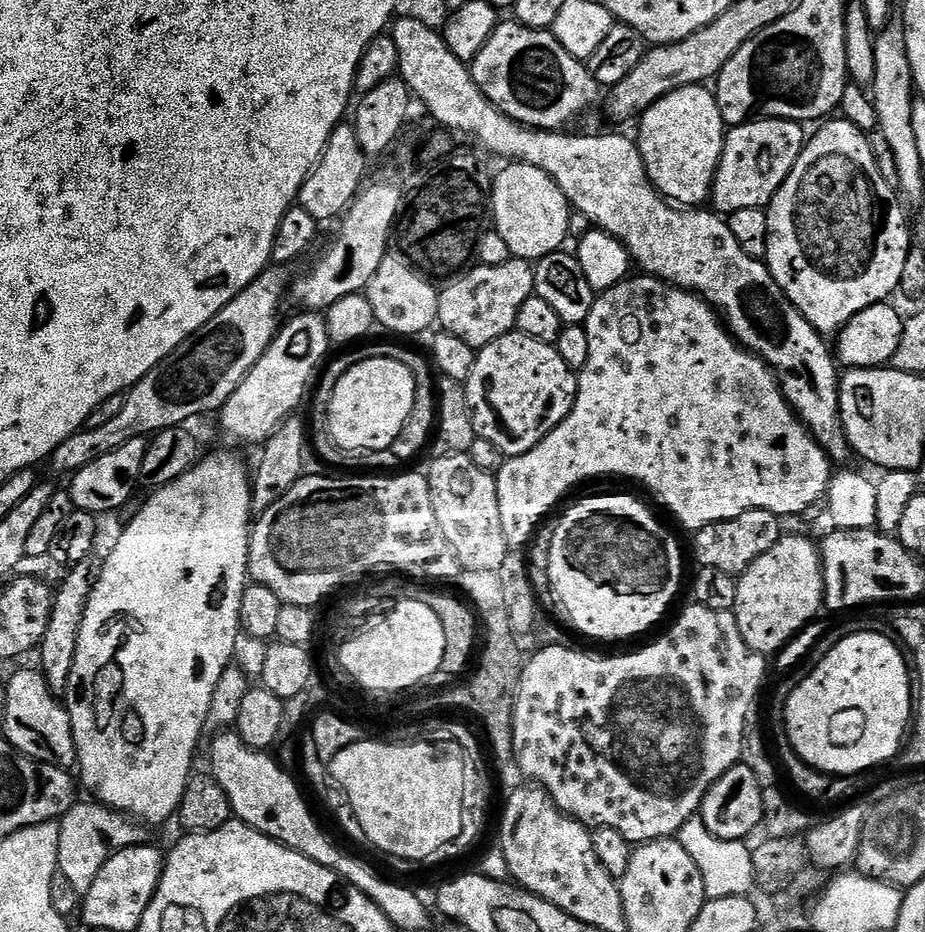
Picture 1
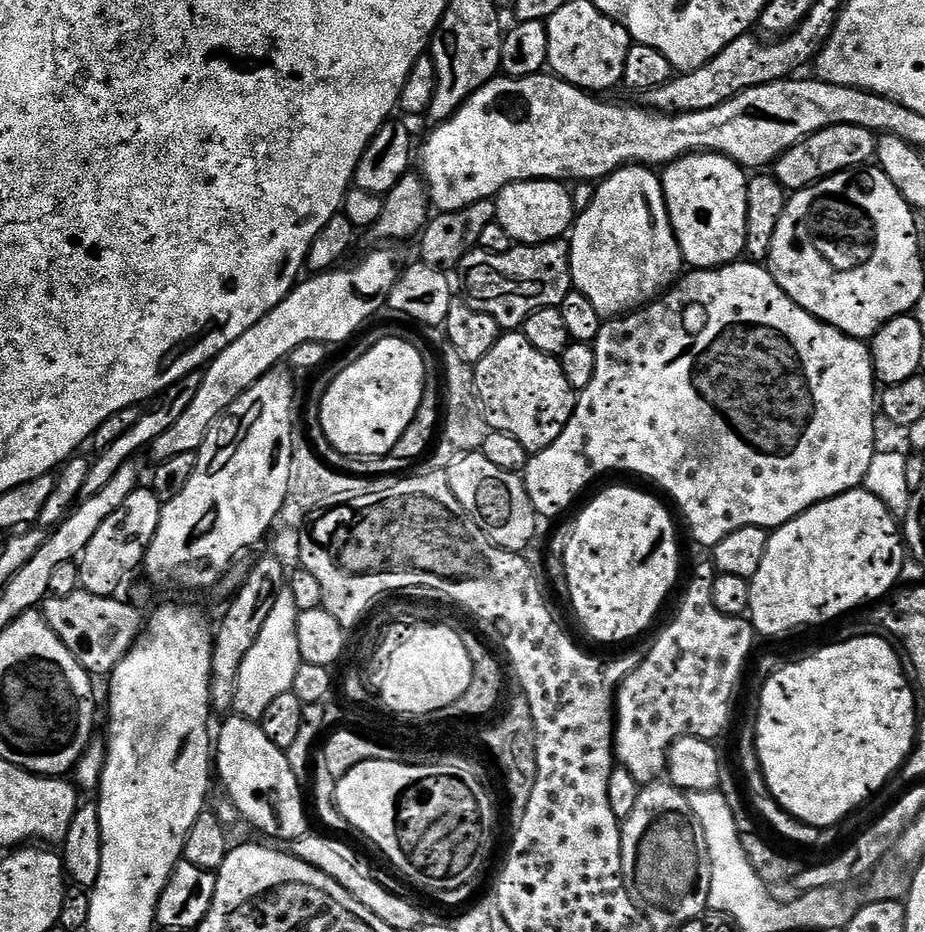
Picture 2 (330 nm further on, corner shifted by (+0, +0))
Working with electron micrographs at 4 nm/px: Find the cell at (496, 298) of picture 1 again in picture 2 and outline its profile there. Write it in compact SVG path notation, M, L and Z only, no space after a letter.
M563 239L552 240L549 244L533 244L531 246L514 246L506 254L490 254L473 250L460 263L459 275L464 275L463 299L474 310L482 310L482 314L490 314L501 329L516 330L523 325L527 316L534 314L539 308L559 308L568 292L573 291L572 271L568 265L568 244Z

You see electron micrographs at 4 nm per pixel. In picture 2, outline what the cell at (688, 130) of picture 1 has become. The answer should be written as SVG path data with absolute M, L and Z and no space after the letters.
M717 152L684 156L663 169L664 201L685 265L696 270L722 268L745 255L749 179L745 169Z

